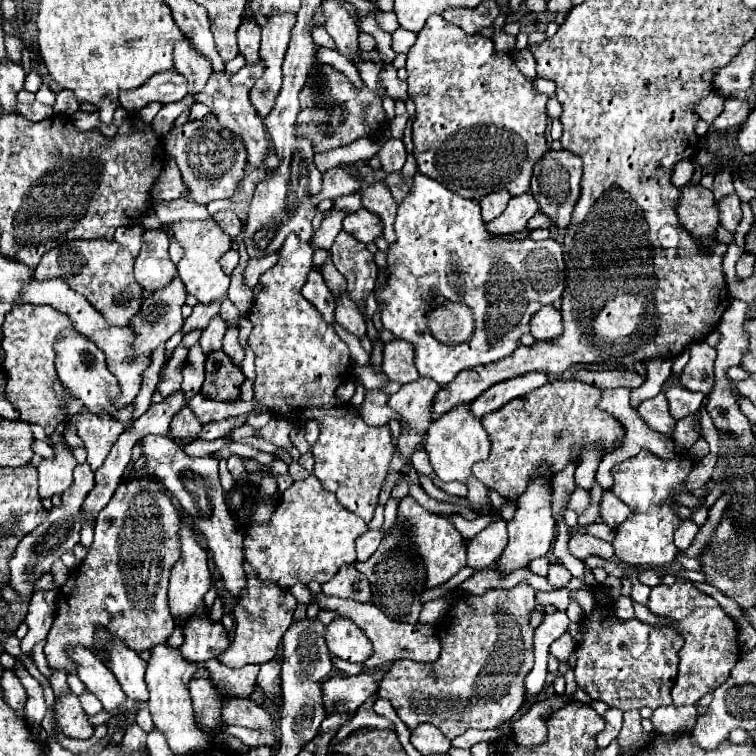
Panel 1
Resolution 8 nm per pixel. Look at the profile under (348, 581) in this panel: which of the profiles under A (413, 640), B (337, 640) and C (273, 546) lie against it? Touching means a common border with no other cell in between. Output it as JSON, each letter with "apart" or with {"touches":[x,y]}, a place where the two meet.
{"A":{"touches":[344,598]},"B":"apart","C":{"touches":[337,571]}}

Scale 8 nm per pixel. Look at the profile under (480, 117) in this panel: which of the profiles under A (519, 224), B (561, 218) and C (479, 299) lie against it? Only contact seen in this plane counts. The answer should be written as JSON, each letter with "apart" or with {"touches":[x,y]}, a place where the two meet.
{"A":{"touches":[521,194]},"B":{"touches":[533,170]},"C":{"touches":[446,187]}}

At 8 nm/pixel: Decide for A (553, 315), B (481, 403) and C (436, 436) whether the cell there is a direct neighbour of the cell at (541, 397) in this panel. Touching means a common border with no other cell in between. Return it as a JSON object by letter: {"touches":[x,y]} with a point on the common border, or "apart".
{"A":"apart","B":{"touches":[515,398]},"C":{"touches":[490,446]}}

